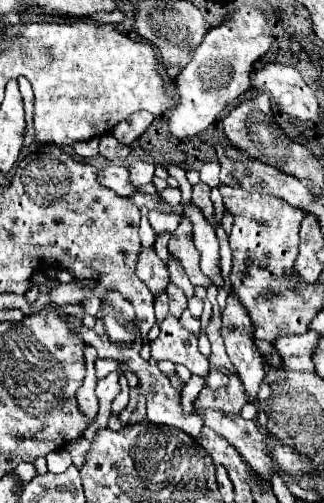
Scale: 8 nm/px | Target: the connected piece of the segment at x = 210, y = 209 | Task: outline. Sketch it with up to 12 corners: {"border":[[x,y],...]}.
{"border":[[198,183],[192,189],[192,203],[216,227],[210,187]]}

